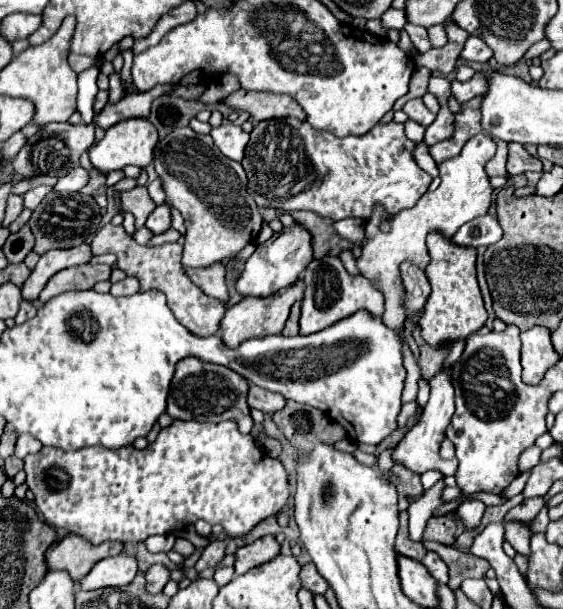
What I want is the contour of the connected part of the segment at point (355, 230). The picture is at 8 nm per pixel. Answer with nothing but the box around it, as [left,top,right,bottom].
[334,218,364,258]

